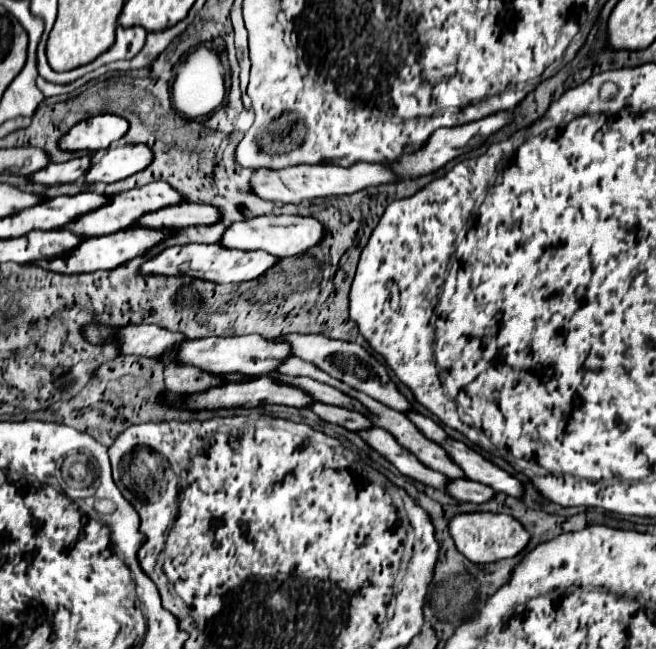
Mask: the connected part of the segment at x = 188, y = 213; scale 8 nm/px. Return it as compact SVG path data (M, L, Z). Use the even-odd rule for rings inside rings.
M181 201L177 205L145 213L143 217L137 219L135 225L147 229L183 229L191 225L211 225L215 221L219 221L219 211L211 209L211 205Z

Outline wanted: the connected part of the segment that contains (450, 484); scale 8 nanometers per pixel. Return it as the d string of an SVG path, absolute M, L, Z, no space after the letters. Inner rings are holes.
M449 479L445 485L445 493L457 501L471 501L471 503L485 503L495 495L491 487L471 479Z

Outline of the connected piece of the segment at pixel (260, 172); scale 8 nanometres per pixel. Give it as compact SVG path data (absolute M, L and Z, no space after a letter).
M355 163L351 167L339 167L339 165L291 165L283 169L257 169L251 175L251 191L273 203L301 203L305 199L315 197L327 197L327 195L343 195L343 193L355 193L363 187L397 181L397 177L381 163Z

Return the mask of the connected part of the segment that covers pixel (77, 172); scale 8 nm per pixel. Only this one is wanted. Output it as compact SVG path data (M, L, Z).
M75 157L67 163L49 163L47 167L31 173L27 179L37 185L57 185L57 183L75 183L83 177L83 169L91 163L89 157Z

